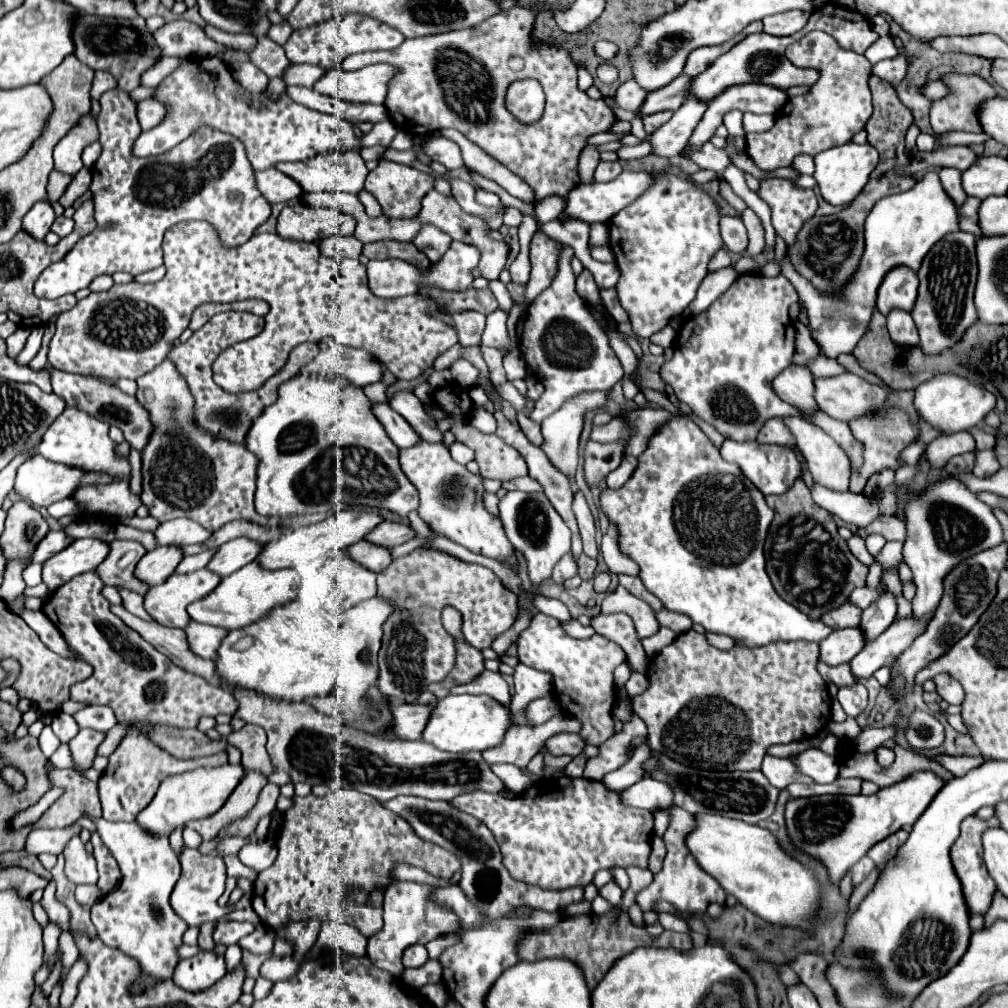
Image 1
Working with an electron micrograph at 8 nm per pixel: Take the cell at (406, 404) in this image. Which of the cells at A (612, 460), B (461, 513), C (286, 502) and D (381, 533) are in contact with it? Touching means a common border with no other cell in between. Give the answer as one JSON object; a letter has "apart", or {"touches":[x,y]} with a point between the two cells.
{"A":"apart","B":{"touches":[431,442]},"C":"apart","D":"apart"}

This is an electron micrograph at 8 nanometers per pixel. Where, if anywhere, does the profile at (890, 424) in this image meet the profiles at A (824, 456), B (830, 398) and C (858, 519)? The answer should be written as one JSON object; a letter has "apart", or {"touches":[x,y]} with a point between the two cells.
{"A":{"touches":[850,479]},"B":{"touches":[862,417]},"C":{"touches":[855,492]}}

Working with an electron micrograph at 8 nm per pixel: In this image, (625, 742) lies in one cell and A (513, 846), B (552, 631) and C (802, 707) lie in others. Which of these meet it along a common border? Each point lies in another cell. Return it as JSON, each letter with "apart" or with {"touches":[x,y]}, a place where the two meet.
{"A":{"touches":[591,779]},"B":{"touches":[606,739]},"C":{"touches":[644,722]}}

